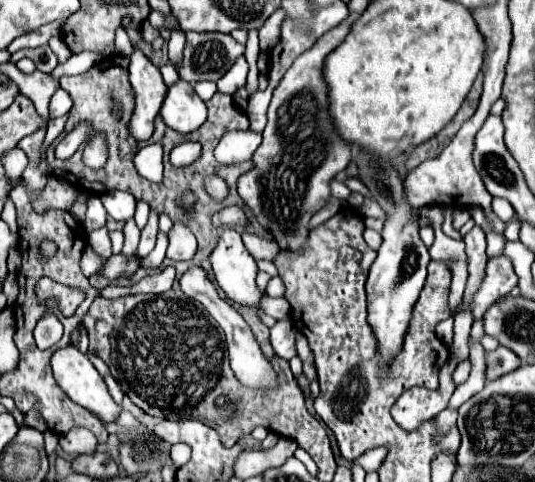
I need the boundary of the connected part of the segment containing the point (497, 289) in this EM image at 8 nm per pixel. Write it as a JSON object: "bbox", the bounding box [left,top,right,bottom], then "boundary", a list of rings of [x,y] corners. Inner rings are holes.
{"bbox":[468,254,518,318],"boundary":[[[500,254],[494,258],[488,258],[486,264],[486,276],[480,282],[478,292],[474,294],[474,298],[470,300],[468,308],[474,316],[482,318],[482,314],[486,312],[486,308],[496,302],[496,298],[500,298],[502,294],[508,294],[518,282],[518,276],[512,268],[512,262],[508,262],[508,256]]]}

